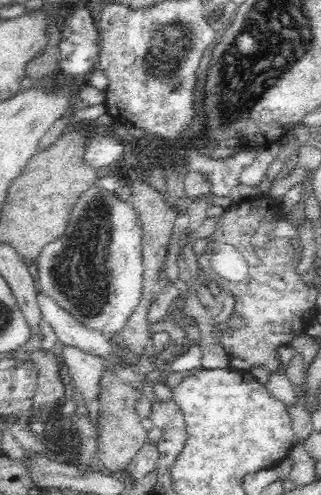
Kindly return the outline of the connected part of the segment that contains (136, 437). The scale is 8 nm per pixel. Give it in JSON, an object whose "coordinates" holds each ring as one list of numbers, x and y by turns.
{"coordinates":[[109,364,105,367,100,377,98,457,103,470,108,473,118,474,119,471,125,470,147,441,147,430,141,426,142,418,135,411,135,401,141,398,137,383,141,381,146,381,146,377,133,374,133,368,125,368,117,364]]}

